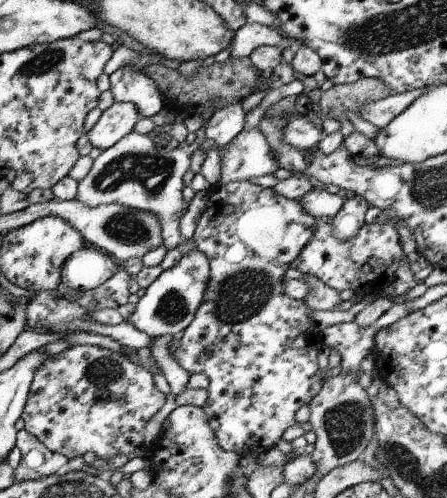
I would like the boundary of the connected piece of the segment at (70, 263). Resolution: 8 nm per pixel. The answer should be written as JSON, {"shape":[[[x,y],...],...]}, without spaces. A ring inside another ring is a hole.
{"shape":[[[84,244],[63,261],[60,281],[67,288],[89,292],[115,274],[120,266],[107,253]]]}

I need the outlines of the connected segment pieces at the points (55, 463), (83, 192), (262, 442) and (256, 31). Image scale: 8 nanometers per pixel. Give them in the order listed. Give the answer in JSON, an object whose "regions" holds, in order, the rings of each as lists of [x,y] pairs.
{"regions":[[[[23,429],[16,432],[14,446],[21,453],[19,464],[12,470],[14,481],[44,478],[63,471],[69,464],[66,456],[47,450],[37,438]]],[[[131,131],[93,159],[90,169],[83,179],[77,183],[76,194],[73,200],[80,203],[83,207],[93,208],[113,203],[151,213],[159,223],[163,246],[166,249],[177,247],[184,242],[183,237],[179,235],[177,225],[179,224],[179,218],[183,216],[188,205],[188,203],[183,202],[181,197],[181,189],[184,187],[181,176],[189,168],[189,157],[188,148],[185,148],[183,151],[182,145],[171,148],[164,143],[163,138],[157,135],[140,135]]],[[[229,181],[222,185],[217,182],[217,184],[209,186],[206,194],[207,203],[205,209],[198,216],[191,240],[194,243],[194,248],[202,252],[208,262],[207,290],[203,295],[201,304],[196,308],[191,322],[183,329],[183,334],[181,334],[181,338],[178,340],[179,346],[175,346],[172,357],[189,376],[201,373],[207,376],[207,398],[202,406],[202,410],[207,415],[209,426],[212,428],[217,444],[226,451],[257,457],[258,454],[275,445],[281,438],[283,430],[294,423],[293,415],[295,411],[303,404],[309,404],[313,396],[322,387],[315,358],[320,348],[324,345],[320,338],[321,332],[309,320],[307,312],[311,310],[302,300],[293,300],[282,294],[282,282],[285,280],[282,278],[282,275],[289,268],[288,264],[291,260],[296,258],[297,253],[311,238],[312,226],[315,224],[316,219],[302,211],[298,200],[294,201],[293,199],[284,198],[271,192],[270,188],[261,188],[260,186],[249,184],[247,181]]],[[[247,23],[241,25],[233,35],[229,50],[232,59],[243,59],[248,57],[255,48],[267,45],[278,48],[287,48],[289,39],[281,36],[269,27],[261,23]]]]}

